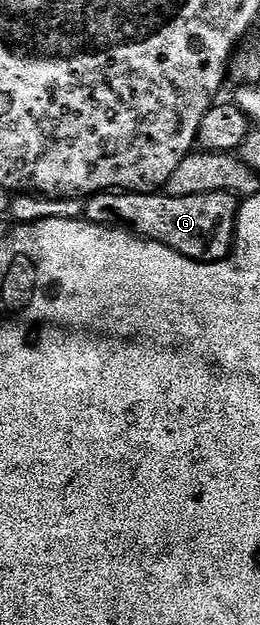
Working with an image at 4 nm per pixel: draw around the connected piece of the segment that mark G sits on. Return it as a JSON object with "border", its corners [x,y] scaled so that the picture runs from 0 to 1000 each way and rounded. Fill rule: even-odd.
{"border":[[[373,307],[319,326],[323,350],[381,362],[477,365],[554,384],[592,384],[773,422],[862,416],[912,366],[915,315],[892,307],[785,307],[654,314],[596,307]]]}

